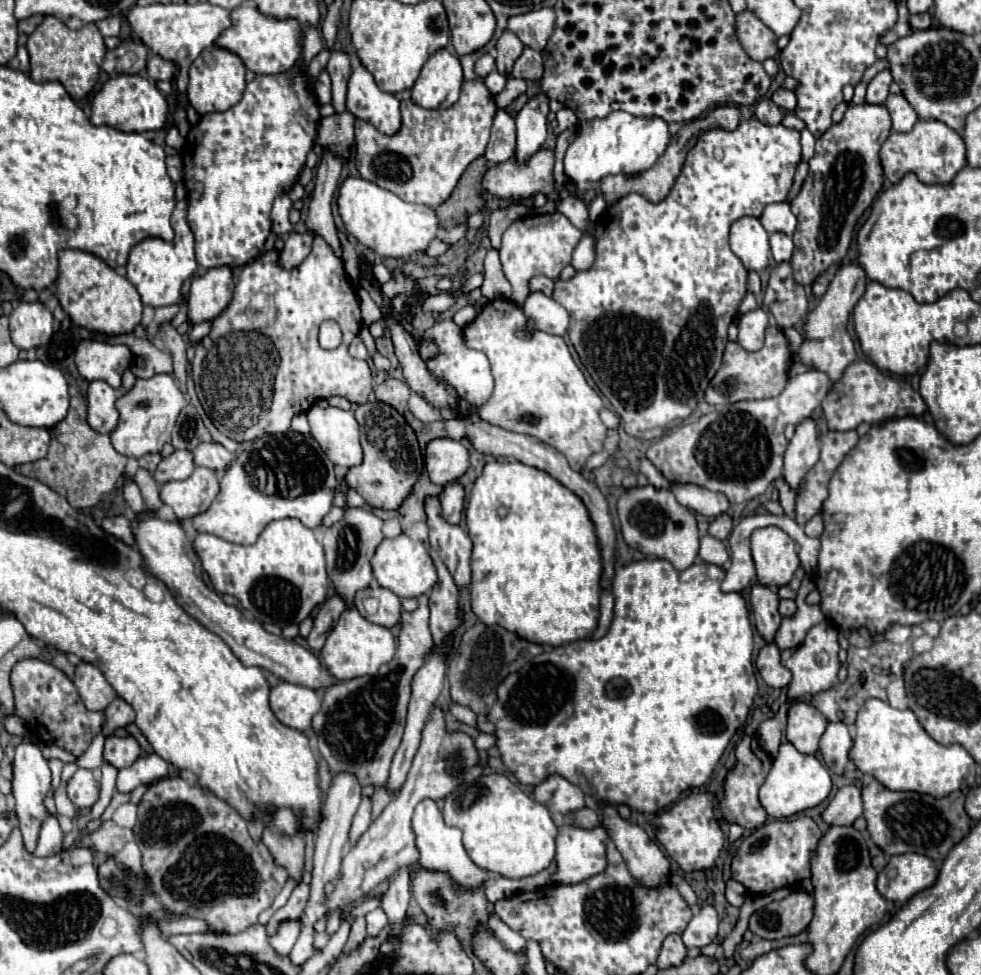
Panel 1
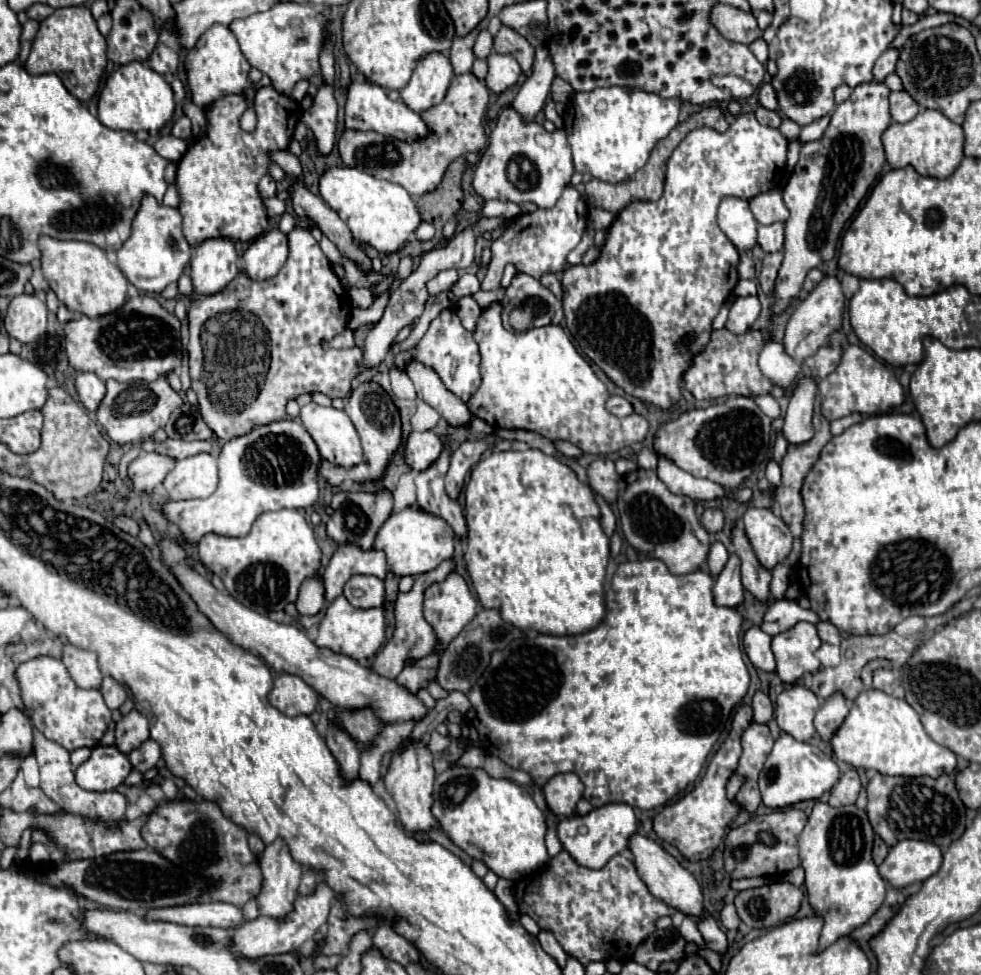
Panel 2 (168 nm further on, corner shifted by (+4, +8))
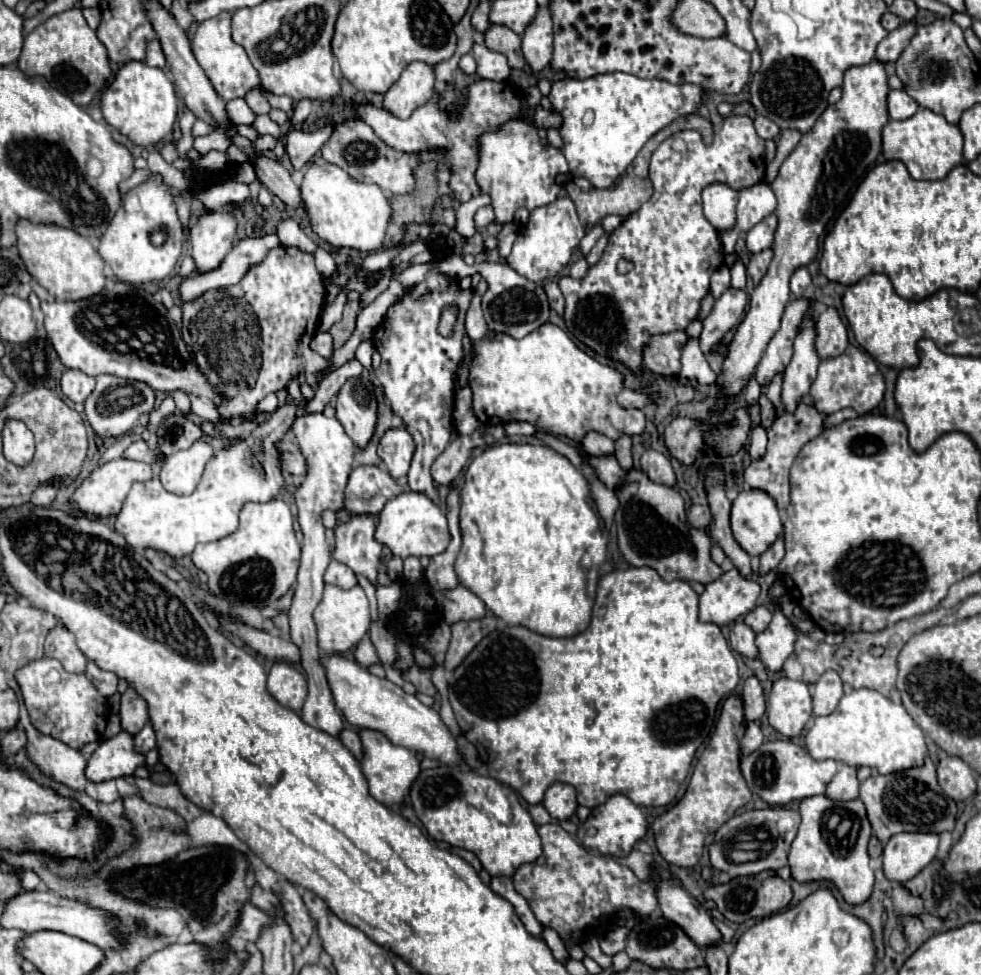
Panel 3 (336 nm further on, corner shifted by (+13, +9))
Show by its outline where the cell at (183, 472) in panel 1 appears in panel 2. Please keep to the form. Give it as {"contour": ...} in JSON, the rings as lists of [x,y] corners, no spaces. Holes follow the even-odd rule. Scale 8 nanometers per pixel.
{"contour":[[[140,453],[138,459],[134,459],[128,465],[128,477],[132,481],[132,493],[144,495],[152,493],[168,475],[168,471],[174,467],[174,459],[158,453]]]}

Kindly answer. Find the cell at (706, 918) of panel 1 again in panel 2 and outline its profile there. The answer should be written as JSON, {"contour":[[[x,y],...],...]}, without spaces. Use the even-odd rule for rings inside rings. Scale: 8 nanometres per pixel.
{"contour":[[[702,917],[698,919],[698,929],[706,941],[706,947],[716,951],[720,957],[724,957],[728,953],[728,941],[724,931],[720,931],[718,923],[712,917]]]}

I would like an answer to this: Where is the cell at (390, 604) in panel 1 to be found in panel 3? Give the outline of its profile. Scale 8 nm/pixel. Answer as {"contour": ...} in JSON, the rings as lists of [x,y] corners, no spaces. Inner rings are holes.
{"contour":[[[331,560],[329,568],[325,572],[325,584],[333,584],[333,586],[339,586],[343,590],[349,590],[349,588],[357,586],[357,576],[345,564]]]}

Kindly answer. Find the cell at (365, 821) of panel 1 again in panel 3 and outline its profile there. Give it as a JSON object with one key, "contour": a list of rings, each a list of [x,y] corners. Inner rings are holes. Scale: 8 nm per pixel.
{"contour":[[[345,728],[341,732],[341,742],[345,744],[345,748],[361,762],[363,760],[363,744],[361,744],[361,736],[359,736],[359,730],[353,730],[353,728]]]}

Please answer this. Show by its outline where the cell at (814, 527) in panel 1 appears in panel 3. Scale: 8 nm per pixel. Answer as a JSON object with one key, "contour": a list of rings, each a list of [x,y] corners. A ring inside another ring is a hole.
{"contour":[[[779,604],[774,609],[771,624],[767,626],[767,630],[757,634],[755,644],[759,648],[759,660],[767,666],[767,670],[779,672],[783,668],[783,662],[795,652],[797,630],[783,614]]]}

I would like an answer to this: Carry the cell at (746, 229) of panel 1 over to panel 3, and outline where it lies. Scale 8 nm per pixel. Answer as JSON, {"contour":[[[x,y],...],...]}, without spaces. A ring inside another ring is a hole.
{"contour":[[[711,184],[703,190],[703,212],[705,218],[721,232],[729,232],[735,228],[737,214],[735,214],[735,204],[737,204],[737,190],[731,190],[725,184]]]}

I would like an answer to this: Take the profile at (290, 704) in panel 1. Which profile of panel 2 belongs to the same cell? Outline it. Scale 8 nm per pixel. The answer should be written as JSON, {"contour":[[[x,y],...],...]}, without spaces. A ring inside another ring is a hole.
{"contour":[[[282,673],[270,691],[270,703],[284,715],[310,715],[316,709],[316,691],[300,677]]]}

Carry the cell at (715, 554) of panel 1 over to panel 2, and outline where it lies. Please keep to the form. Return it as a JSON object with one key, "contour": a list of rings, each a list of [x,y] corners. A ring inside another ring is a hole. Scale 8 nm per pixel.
{"contour":[[[714,541],[712,547],[710,547],[710,553],[708,553],[708,571],[712,577],[718,577],[718,573],[724,569],[728,561],[728,551],[722,543]]]}

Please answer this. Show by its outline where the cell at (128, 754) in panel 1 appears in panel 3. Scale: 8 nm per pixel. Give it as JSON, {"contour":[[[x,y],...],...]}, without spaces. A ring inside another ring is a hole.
{"contour":[[[129,688],[123,696],[121,696],[121,730],[129,732],[131,736],[135,736],[147,722],[147,708],[143,712],[145,700],[141,700],[133,688]],[[145,714],[145,716],[143,716]]]}

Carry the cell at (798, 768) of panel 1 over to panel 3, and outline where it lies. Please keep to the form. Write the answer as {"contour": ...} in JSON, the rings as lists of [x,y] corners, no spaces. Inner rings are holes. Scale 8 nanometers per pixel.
{"contour":[[[775,740],[775,742],[763,742],[753,754],[743,758],[741,772],[753,794],[757,794],[769,806],[783,806],[791,800],[803,800],[809,796],[823,794],[825,786],[837,772],[837,762],[835,760],[817,762],[799,744],[791,740]]]}

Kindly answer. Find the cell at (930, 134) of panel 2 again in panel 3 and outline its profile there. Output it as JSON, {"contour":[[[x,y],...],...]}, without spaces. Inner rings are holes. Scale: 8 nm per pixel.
{"contour":[[[919,108],[907,120],[891,120],[883,128],[883,156],[887,160],[901,160],[913,178],[941,180],[951,168],[963,162],[963,134],[955,124],[949,124],[941,114]]]}

